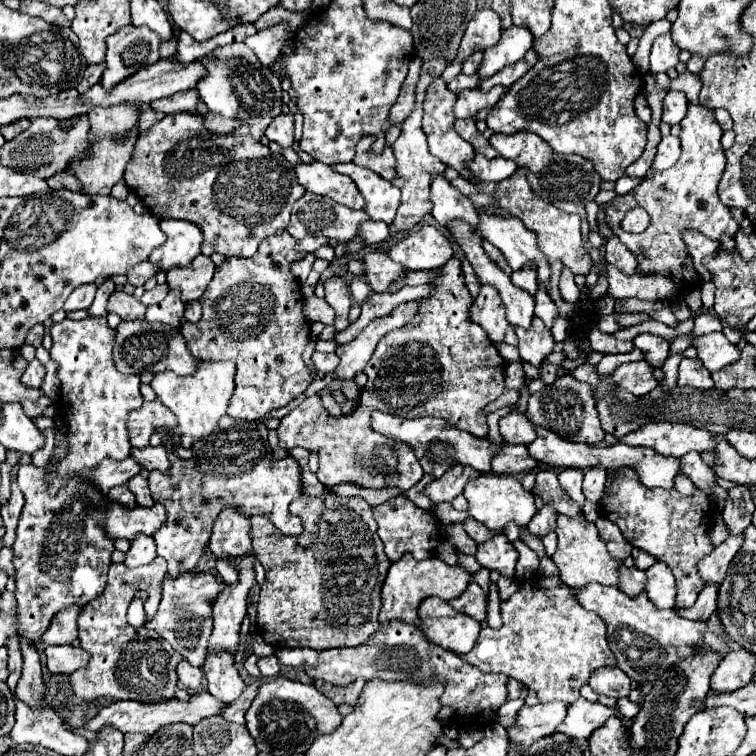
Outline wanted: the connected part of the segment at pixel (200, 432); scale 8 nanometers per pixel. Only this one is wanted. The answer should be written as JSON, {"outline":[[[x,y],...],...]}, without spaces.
{"outline":[[[202,361],[198,371],[190,377],[180,377],[172,371],[154,375],[150,385],[156,391],[158,399],[178,417],[182,447],[192,447],[198,439],[204,439],[214,433],[220,417],[226,415],[228,401],[234,393],[234,373],[236,373],[236,365],[232,361],[216,361],[216,363]]]}

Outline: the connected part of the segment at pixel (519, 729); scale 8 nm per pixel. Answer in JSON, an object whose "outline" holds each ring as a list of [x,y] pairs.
{"outline":[[[552,701],[552,703],[538,703],[534,707],[524,705],[518,711],[516,725],[508,729],[510,739],[514,741],[518,751],[526,751],[534,741],[548,737],[556,731],[556,727],[562,723],[566,715],[566,703],[564,701]]]}

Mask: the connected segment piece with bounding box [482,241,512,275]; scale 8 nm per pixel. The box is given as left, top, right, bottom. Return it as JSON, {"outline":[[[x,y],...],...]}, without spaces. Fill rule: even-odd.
{"outline":[[[482,241],[482,247],[484,247],[484,251],[486,251],[486,255],[506,273],[506,275],[512,275],[512,269],[508,267],[508,261],[504,259],[504,255],[498,251],[498,247],[494,247],[490,241]]]}

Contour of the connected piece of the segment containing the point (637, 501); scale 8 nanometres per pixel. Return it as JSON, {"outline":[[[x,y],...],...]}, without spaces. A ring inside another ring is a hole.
{"outline":[[[622,469],[610,485],[610,499],[602,505],[602,515],[620,527],[624,539],[632,547],[638,547],[670,565],[678,585],[678,607],[692,607],[696,603],[698,593],[704,589],[704,579],[698,575],[698,561],[714,549],[710,541],[712,503],[704,491],[696,489],[692,495],[684,497],[670,489],[650,489],[640,483],[636,471]]]}

